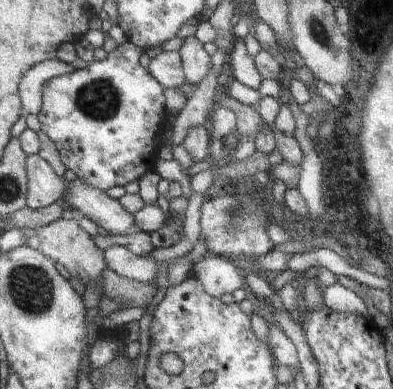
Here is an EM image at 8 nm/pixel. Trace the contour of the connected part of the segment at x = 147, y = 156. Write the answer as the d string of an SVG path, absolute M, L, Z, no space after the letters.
M128 40L111 53L107 59L94 62L90 68L78 69L72 74L56 77L44 85L45 105L43 111L39 114L44 130L54 139L54 142L59 144L64 162L77 174L78 178L86 181L86 184L95 186L103 191L110 190L114 186L126 188L127 185L132 184L134 181L139 181L150 170L157 170L157 164L159 163L158 152L162 146L162 127L169 118L170 110L167 107L166 86L153 75L150 69L144 68L142 62L140 62L145 51Z

